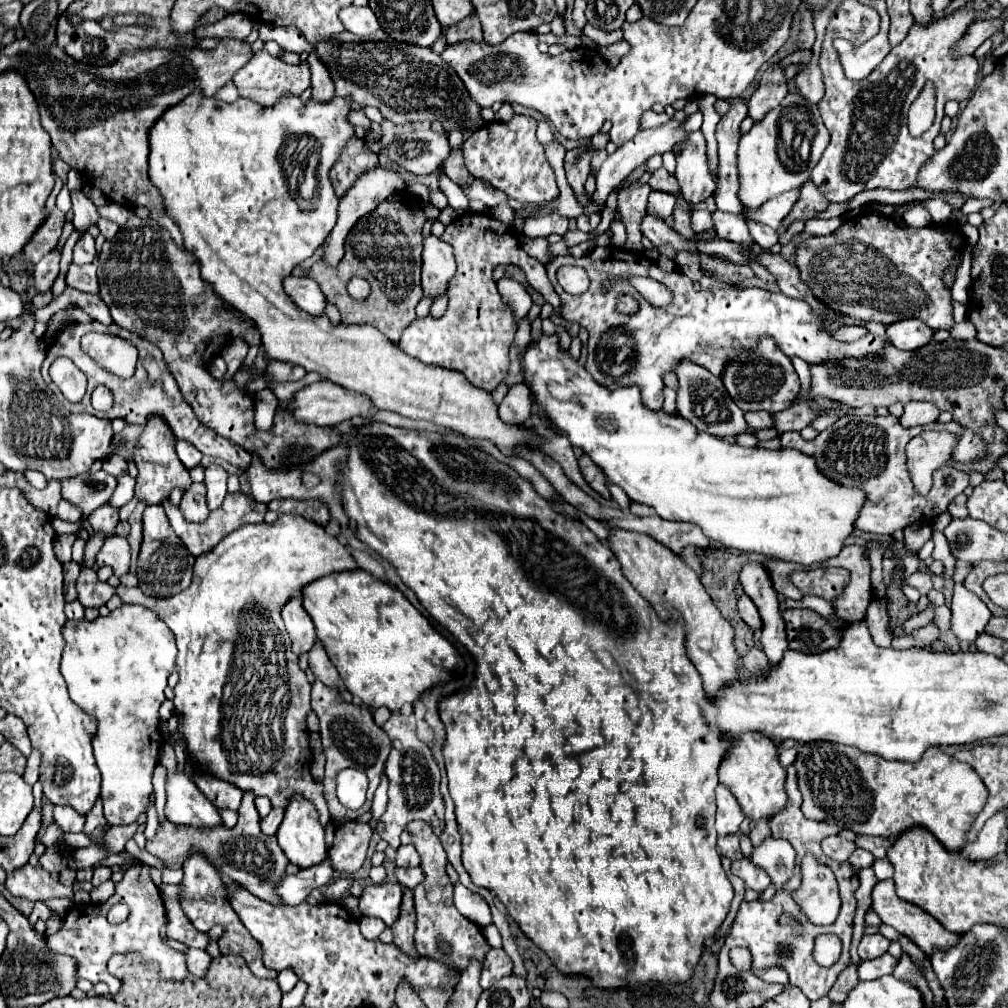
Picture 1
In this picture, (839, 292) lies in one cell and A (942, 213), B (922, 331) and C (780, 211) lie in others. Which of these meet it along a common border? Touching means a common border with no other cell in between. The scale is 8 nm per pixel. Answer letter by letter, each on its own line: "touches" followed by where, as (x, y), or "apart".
A: touches (943, 221)
B: touches (914, 317)
C: apart

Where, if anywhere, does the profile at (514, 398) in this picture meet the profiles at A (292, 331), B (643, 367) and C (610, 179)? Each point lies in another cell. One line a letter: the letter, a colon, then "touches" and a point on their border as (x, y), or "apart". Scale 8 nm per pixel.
A: touches (505, 421)
B: apart
C: apart

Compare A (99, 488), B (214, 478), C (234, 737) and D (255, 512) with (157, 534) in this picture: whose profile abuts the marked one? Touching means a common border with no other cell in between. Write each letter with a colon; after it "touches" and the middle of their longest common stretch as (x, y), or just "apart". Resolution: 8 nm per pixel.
A: apart
B: apart
C: touches (175, 593)
D: touches (175, 533)

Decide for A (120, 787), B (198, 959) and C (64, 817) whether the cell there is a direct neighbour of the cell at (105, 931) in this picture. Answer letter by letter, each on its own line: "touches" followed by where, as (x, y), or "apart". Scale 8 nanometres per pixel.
A: apart
B: touches (186, 964)
C: apart

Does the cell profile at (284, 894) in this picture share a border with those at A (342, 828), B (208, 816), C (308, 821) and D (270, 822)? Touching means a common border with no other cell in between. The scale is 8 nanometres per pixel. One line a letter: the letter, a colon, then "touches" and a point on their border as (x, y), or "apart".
A: touches (331, 866)
B: apart
C: touches (314, 865)
D: apart

